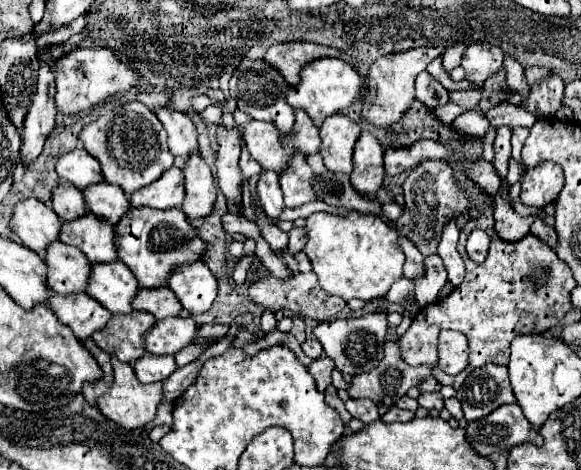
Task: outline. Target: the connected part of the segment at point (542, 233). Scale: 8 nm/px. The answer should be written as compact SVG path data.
M537 216L535 222L531 224L531 234L537 236L539 240L543 240L549 248L555 248L555 244L557 244L557 232L555 232L555 228L547 226L539 216Z

